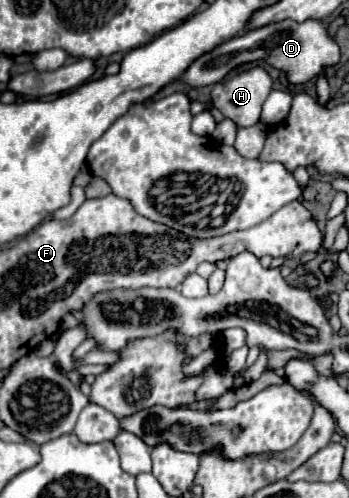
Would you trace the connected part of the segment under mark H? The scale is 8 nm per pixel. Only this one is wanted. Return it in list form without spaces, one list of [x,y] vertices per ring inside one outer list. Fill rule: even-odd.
[[[256,65],[248,71],[234,73],[216,83],[210,97],[212,105],[238,127],[250,127],[258,123],[262,103],[272,91],[270,73]]]

